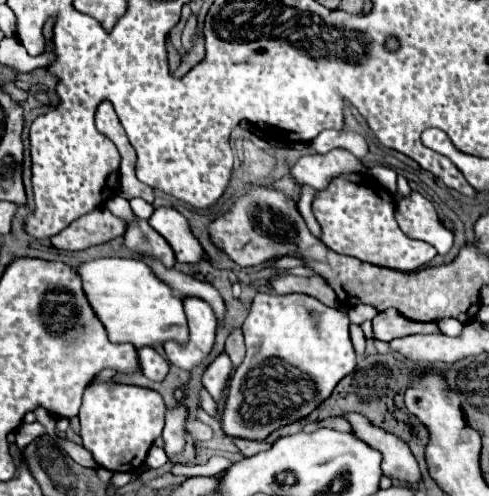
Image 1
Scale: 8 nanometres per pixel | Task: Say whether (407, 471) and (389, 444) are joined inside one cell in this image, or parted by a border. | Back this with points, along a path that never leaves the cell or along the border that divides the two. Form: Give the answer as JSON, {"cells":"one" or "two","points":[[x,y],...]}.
{"cells":"one","points":[[401,458]]}

